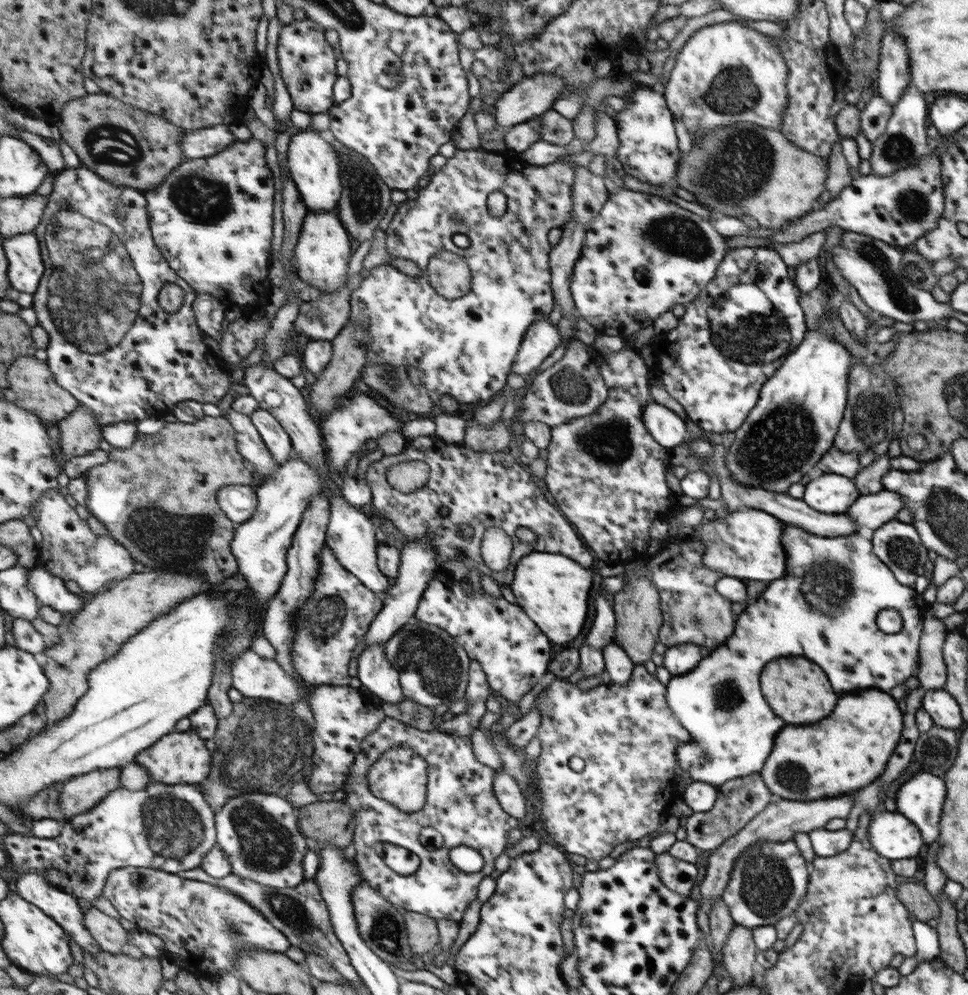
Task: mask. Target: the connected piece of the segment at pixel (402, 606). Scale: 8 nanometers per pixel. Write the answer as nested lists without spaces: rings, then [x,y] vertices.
[[[428,538],[406,543],[401,550],[401,568],[398,570],[398,576],[390,584],[390,589],[384,591],[385,605],[382,606],[382,612],[374,618],[369,630],[364,634],[365,648],[368,645],[384,644],[394,633],[403,630],[403,626],[410,622],[428,583],[434,578],[434,572],[439,571],[436,557],[438,557],[436,550],[432,548]]]

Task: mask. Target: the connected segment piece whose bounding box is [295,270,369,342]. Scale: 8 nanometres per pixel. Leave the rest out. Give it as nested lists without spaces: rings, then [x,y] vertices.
[[[361,270],[359,277],[353,277],[348,285],[336,293],[320,294],[320,298],[302,302],[302,312],[296,321],[296,328],[309,340],[334,341],[350,322],[350,294],[358,288],[360,281],[369,276],[368,270]]]

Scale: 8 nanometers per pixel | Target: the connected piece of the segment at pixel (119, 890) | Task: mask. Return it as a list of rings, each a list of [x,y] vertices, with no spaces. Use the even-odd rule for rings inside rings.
[[[128,866],[110,874],[104,895],[138,930],[160,936],[176,963],[198,976],[220,979],[224,974],[237,973],[241,952],[248,948],[285,954],[293,945],[260,909],[216,883],[185,879],[160,869]]]

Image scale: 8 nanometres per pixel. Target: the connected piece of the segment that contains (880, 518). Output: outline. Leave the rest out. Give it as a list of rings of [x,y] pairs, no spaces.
[[[882,489],[876,494],[858,498],[858,506],[854,506],[854,510],[848,510],[848,514],[852,514],[858,528],[866,526],[875,531],[886,522],[896,519],[898,512],[904,507],[902,495]]]

